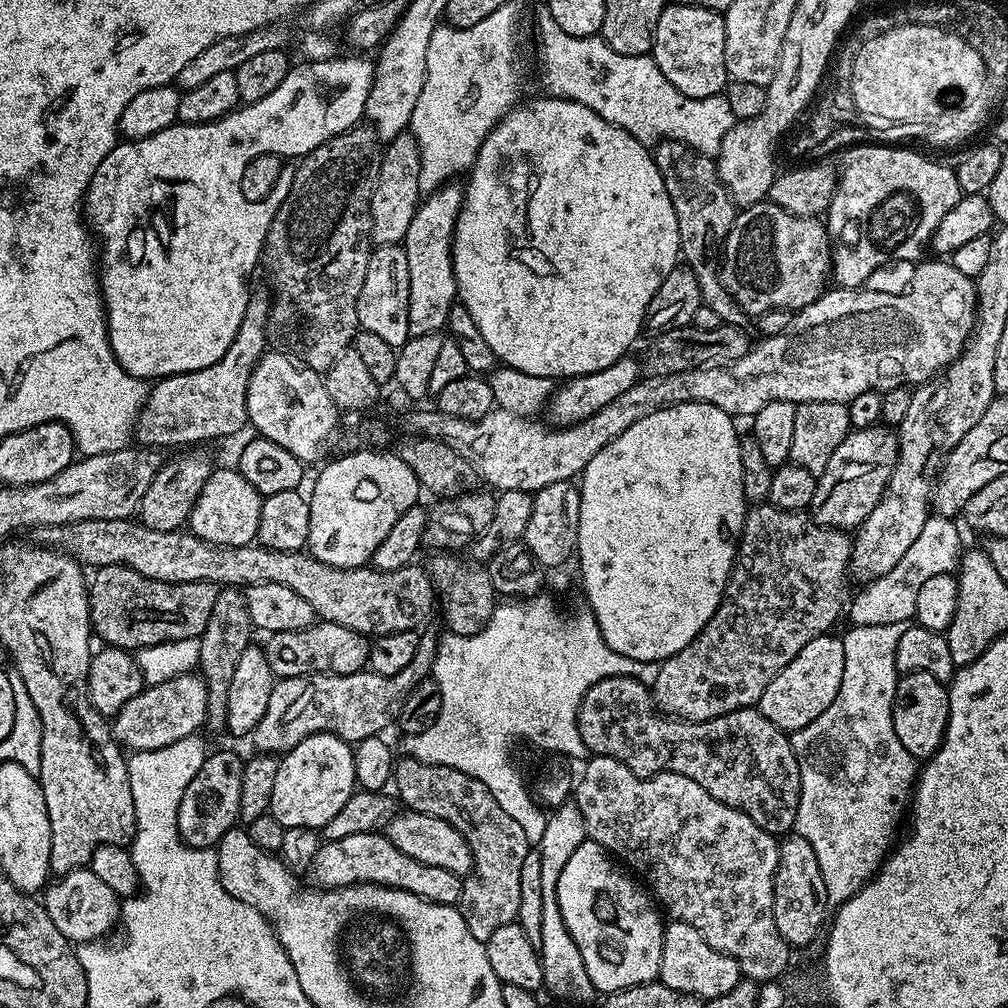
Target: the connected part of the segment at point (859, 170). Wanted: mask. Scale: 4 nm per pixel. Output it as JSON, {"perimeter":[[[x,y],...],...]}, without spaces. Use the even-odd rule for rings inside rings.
{"perimeter":[[[876,144],[850,149],[826,209],[826,224],[834,237],[835,283],[842,288],[859,288],[879,268],[901,260],[919,261],[938,222],[961,195],[955,171],[949,165],[927,160],[920,152],[879,148]]]}

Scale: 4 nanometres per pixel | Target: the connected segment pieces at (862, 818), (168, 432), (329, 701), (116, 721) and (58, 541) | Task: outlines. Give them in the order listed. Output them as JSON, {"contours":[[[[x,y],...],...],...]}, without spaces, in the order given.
{"contours":[[[[909,620],[849,627],[850,630],[841,637],[843,674],[838,694],[809,726],[789,737],[800,770],[800,797],[794,832],[814,846],[814,854],[818,854],[818,870],[822,870],[822,882],[826,882],[826,894],[836,906],[850,899],[880,871],[880,865],[890,851],[890,844],[884,841],[884,836],[895,834],[896,823],[903,816],[905,819],[914,795],[920,762],[899,741],[893,722],[894,694],[900,677],[896,650],[898,641],[911,627]]],[[[253,295],[246,306],[246,314],[242,318],[242,326],[238,326],[238,334],[234,342],[230,342],[230,350],[214,362],[214,366],[206,366],[202,370],[183,372],[177,376],[165,376],[157,379],[151,385],[148,393],[148,401],[140,411],[136,419],[134,436],[141,445],[159,446],[168,448],[171,444],[192,444],[188,446],[200,446],[203,440],[220,440],[223,436],[232,436],[240,432],[248,424],[248,411],[246,410],[246,392],[250,382],[250,374],[254,366],[265,354],[268,339],[268,309],[269,301]]],[[[421,635],[410,666],[393,676],[365,670],[354,674],[310,674],[277,679],[270,690],[266,714],[262,714],[262,722],[252,731],[250,743],[256,747],[253,749],[260,754],[283,754],[298,746],[302,738],[319,732],[329,732],[349,742],[384,734],[391,724],[393,727],[399,721],[408,695],[431,677],[437,643],[435,635]]],[[[181,674],[166,682],[149,684],[111,717],[112,737],[121,749],[153,752],[195,737],[208,719],[208,687],[199,674]]],[[[135,519],[79,520],[77,524],[55,524],[35,529],[35,543],[53,550],[63,550],[93,569],[121,564],[158,582],[210,582],[217,586],[247,586],[278,582],[290,586],[294,594],[306,598],[321,621],[346,626],[364,636],[375,638],[388,632],[410,632],[432,612],[438,593],[434,581],[415,563],[393,572],[378,572],[371,566],[335,568],[318,562],[307,551],[283,552],[261,548],[253,542],[241,548],[223,548],[193,536],[191,531],[150,530]]]]}

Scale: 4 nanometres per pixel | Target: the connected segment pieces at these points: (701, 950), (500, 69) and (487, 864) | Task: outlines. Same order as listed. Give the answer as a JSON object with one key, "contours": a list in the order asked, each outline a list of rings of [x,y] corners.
{"contours":[[[[681,920],[665,923],[659,983],[670,986],[670,990],[682,990],[682,994],[694,994],[707,1002],[730,994],[741,978],[738,962],[725,952],[714,950],[714,946],[710,946],[706,938],[694,930],[694,926]]],[[[516,2],[506,6],[498,6],[494,14],[486,14],[480,22],[480,28],[453,28],[437,26],[434,34],[430,34],[432,52],[426,50],[426,76],[428,88],[422,86],[424,96],[418,94],[420,108],[414,106],[416,128],[448,128],[448,132],[456,132],[456,168],[463,169],[460,164],[471,169],[476,160],[482,142],[492,133],[492,127],[518,103],[516,95],[520,92],[520,80],[516,77],[516,23],[520,20],[520,8]]],[[[405,755],[404,760],[397,759],[394,764],[394,789],[399,803],[405,809],[413,812],[425,812],[434,818],[442,818],[442,822],[450,822],[466,838],[472,851],[472,873],[463,877],[460,885],[459,909],[466,926],[470,926],[470,934],[474,938],[485,941],[498,930],[498,926],[506,926],[515,921],[518,914],[518,881],[522,875],[522,862],[530,850],[528,839],[514,819],[498,806],[494,794],[490,792],[482,781],[470,778],[453,768],[434,766],[418,762],[413,756]]]]}

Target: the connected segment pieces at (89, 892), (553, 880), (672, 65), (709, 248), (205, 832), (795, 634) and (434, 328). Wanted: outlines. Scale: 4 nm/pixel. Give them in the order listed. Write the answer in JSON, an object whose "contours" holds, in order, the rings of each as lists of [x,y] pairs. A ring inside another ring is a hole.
{"contours":[[[[91,867],[75,868],[65,876],[53,879],[43,889],[42,903],[46,914],[50,914],[50,922],[58,926],[58,930],[69,942],[77,945],[99,941],[112,927],[117,927],[122,907],[121,897],[117,896],[98,874],[92,872]]],[[[574,802],[551,809],[547,817],[546,830],[543,831],[542,842],[538,846],[542,858],[542,942],[538,951],[542,962],[544,988],[550,995],[557,996],[568,1004],[588,1004],[592,999],[597,999],[598,993],[594,982],[590,982],[586,962],[582,962],[578,942],[570,938],[570,930],[566,930],[566,922],[562,922],[562,910],[556,897],[558,878],[566,867],[566,861],[572,857],[574,850],[578,850],[578,846],[582,846],[582,842],[588,839],[586,818],[582,818],[582,810]]],[[[674,2],[665,3],[654,30],[651,58],[690,98],[718,96],[725,91],[730,77],[726,70],[726,26],[724,17],[714,10],[698,6],[678,6]]],[[[677,140],[660,141],[655,145],[654,155],[658,174],[662,174],[666,194],[670,194],[670,202],[678,218],[680,255],[683,263],[687,264],[690,270],[694,270],[698,278],[701,305],[714,310],[714,314],[718,314],[723,323],[743,325],[746,320],[745,313],[740,311],[720,276],[722,245],[730,234],[732,223],[736,221],[738,206],[718,178],[715,159],[704,156],[694,151],[689,144]]],[[[216,752],[205,755],[202,770],[194,774],[194,782],[186,786],[186,794],[182,794],[182,806],[178,806],[178,834],[184,843],[192,848],[215,848],[220,838],[237,827],[240,820],[240,799],[242,798],[242,770],[244,760],[236,752]]],[[[767,502],[749,507],[744,515],[744,533],[740,535],[740,542],[736,549],[736,561],[732,566],[732,573],[728,576],[728,585],[724,588],[724,595],[719,597],[720,605],[714,610],[710,622],[700,629],[700,633],[694,636],[689,644],[678,654],[660,664],[658,678],[650,686],[652,699],[659,711],[665,716],[671,716],[677,720],[686,720],[695,722],[698,720],[709,720],[730,714],[739,708],[751,708],[762,698],[766,686],[783,670],[788,663],[814,638],[825,635],[828,628],[836,619],[843,617],[846,612],[846,605],[850,600],[848,594],[848,580],[850,581],[850,565],[852,562],[852,542],[853,537],[847,531],[838,528],[823,528],[815,520],[811,519],[807,511],[791,512],[775,508],[774,505]]],[[[447,182],[421,199],[414,218],[406,230],[402,247],[410,270],[410,302],[408,303],[409,336],[440,332],[448,323],[448,315],[457,303],[456,279],[452,265],[452,235],[464,201],[464,188]]]]}

